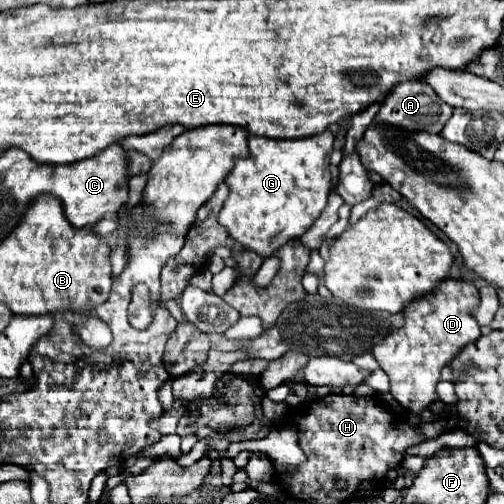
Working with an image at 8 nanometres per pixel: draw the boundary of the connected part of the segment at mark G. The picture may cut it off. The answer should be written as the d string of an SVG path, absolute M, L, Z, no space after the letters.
M330 131L304 139L270 139L250 135L250 157L240 159L228 173L228 199L218 223L248 251L272 257L282 245L298 239L320 217L330 195L330 153L334 137Z

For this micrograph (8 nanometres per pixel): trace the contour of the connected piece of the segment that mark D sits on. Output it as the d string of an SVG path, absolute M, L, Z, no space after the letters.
M444 279L430 295L410 303L404 309L404 325L388 335L380 345L372 349L374 359L380 369L390 377L390 393L392 397L410 413L420 415L424 409L436 401L436 385L440 381L440 371L444 365L452 363L452 359L472 341L480 337L480 325L474 319L474 309L478 307L478 289L460 279Z

